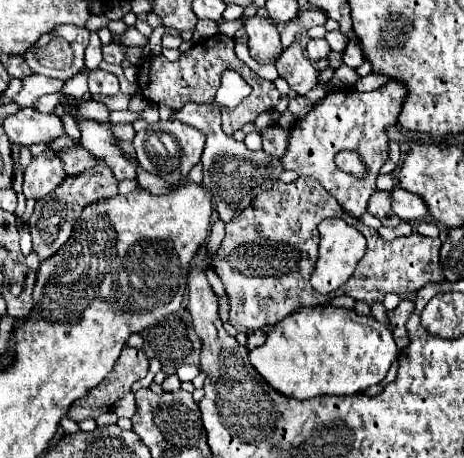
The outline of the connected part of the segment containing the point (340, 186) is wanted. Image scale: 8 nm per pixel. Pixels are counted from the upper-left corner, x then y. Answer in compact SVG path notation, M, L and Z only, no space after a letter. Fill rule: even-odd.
M389 81L385 83L385 87L371 93L357 93L353 89L333 91L327 99L317 103L303 119L299 119L291 129L285 155L281 157L283 169L317 179L337 199L345 213L349 213L355 219L361 219L361 215L367 211L367 201L371 193L377 189L375 179L379 175L379 169L387 161L389 139L385 129L397 123L403 97L405 87L399 81ZM343 149L355 151L363 157L363 161L367 163L365 179L357 179L337 169L333 159Z

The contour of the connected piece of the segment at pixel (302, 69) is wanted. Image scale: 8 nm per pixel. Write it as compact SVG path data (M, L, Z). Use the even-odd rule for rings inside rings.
M293 43L291 47L287 47L283 51L283 55L277 59L275 63L279 75L283 79L287 79L289 87L293 91L297 91L299 95L309 93L311 89L317 87L317 77L319 71L315 69L315 65L305 57L303 49L299 47L299 43Z

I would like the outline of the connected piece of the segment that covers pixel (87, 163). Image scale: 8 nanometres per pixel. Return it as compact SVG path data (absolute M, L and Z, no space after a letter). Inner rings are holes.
M73 145L69 149L63 149L57 155L65 163L65 171L69 175L79 175L79 173L97 165L97 159L91 153L87 153L87 149L83 149L81 145Z

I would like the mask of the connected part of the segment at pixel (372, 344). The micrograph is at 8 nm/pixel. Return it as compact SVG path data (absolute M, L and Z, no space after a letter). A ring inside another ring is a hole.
M303 307L297 313L291 313L275 325L267 335L265 345L249 351L249 361L257 373L271 385L271 389L293 397L299 401L319 397L319 395L355 395L363 393L371 385L377 385L389 371L391 363L397 357L397 345L379 321L373 317L361 317L355 311L337 309L337 307Z

